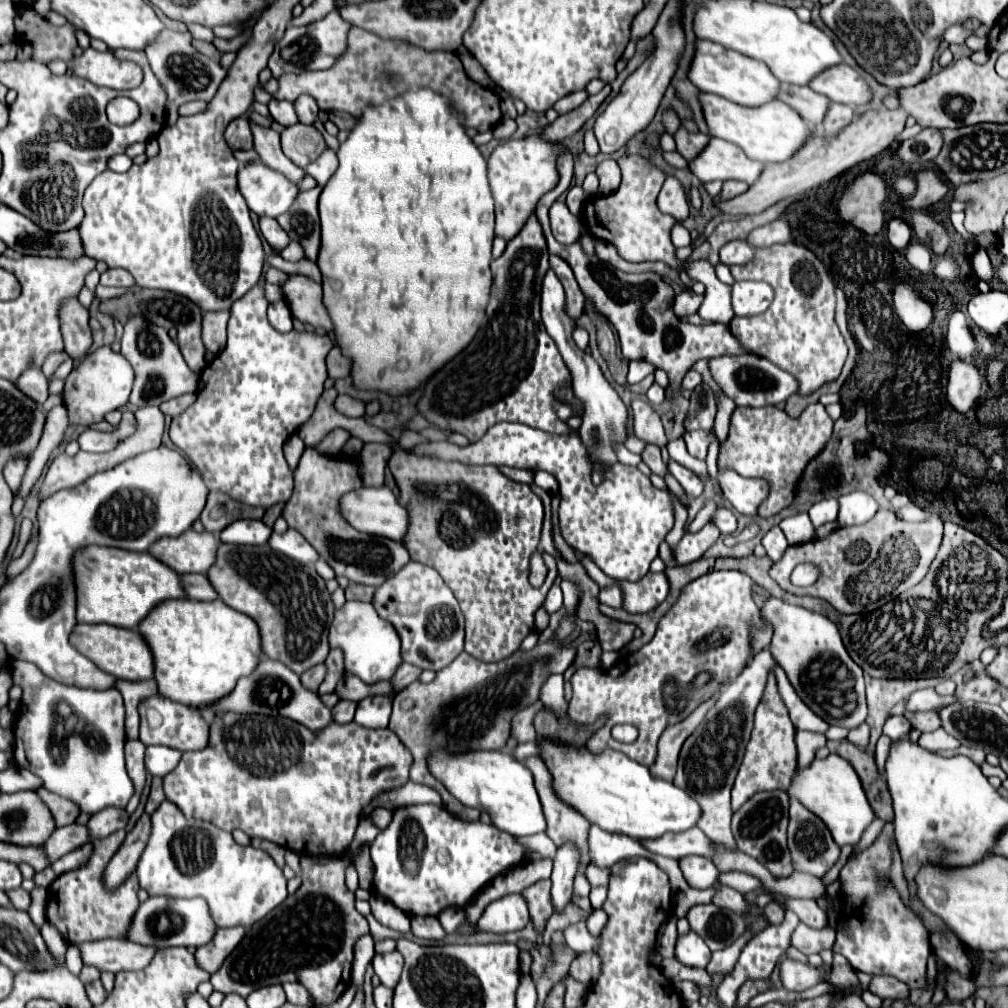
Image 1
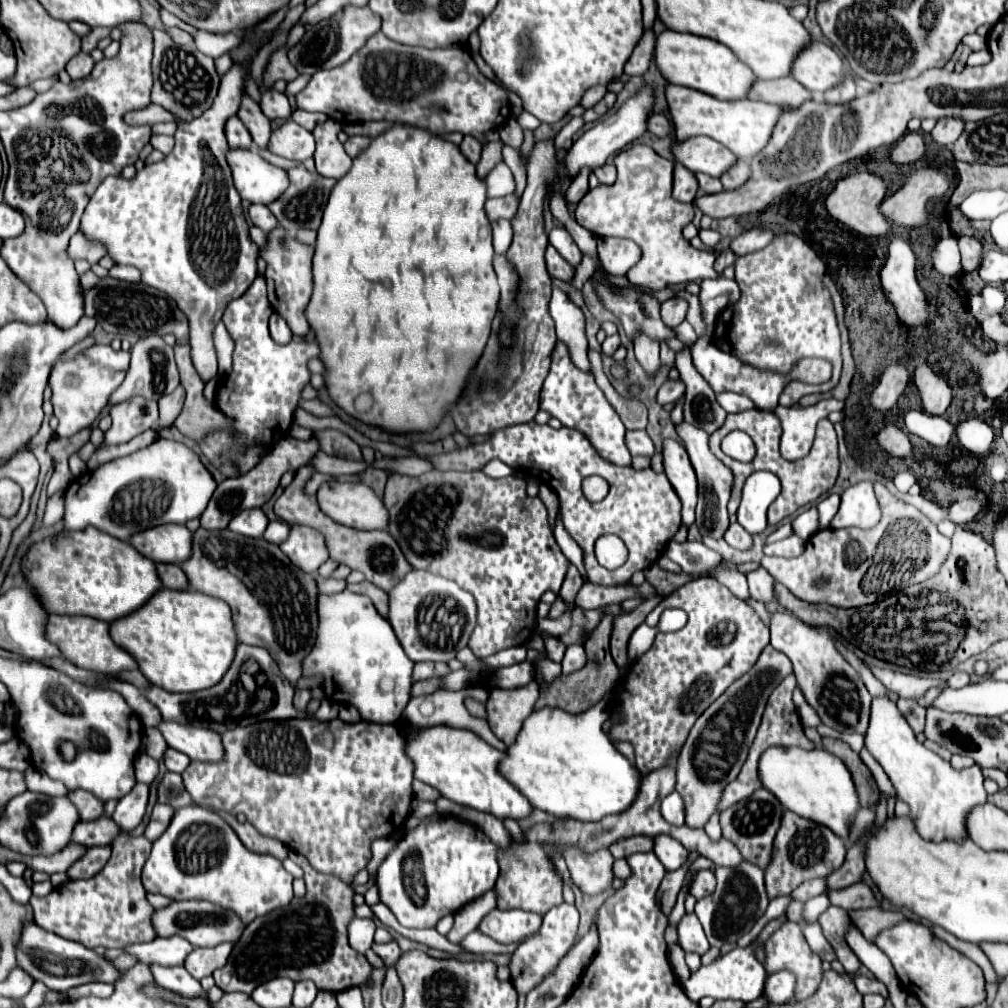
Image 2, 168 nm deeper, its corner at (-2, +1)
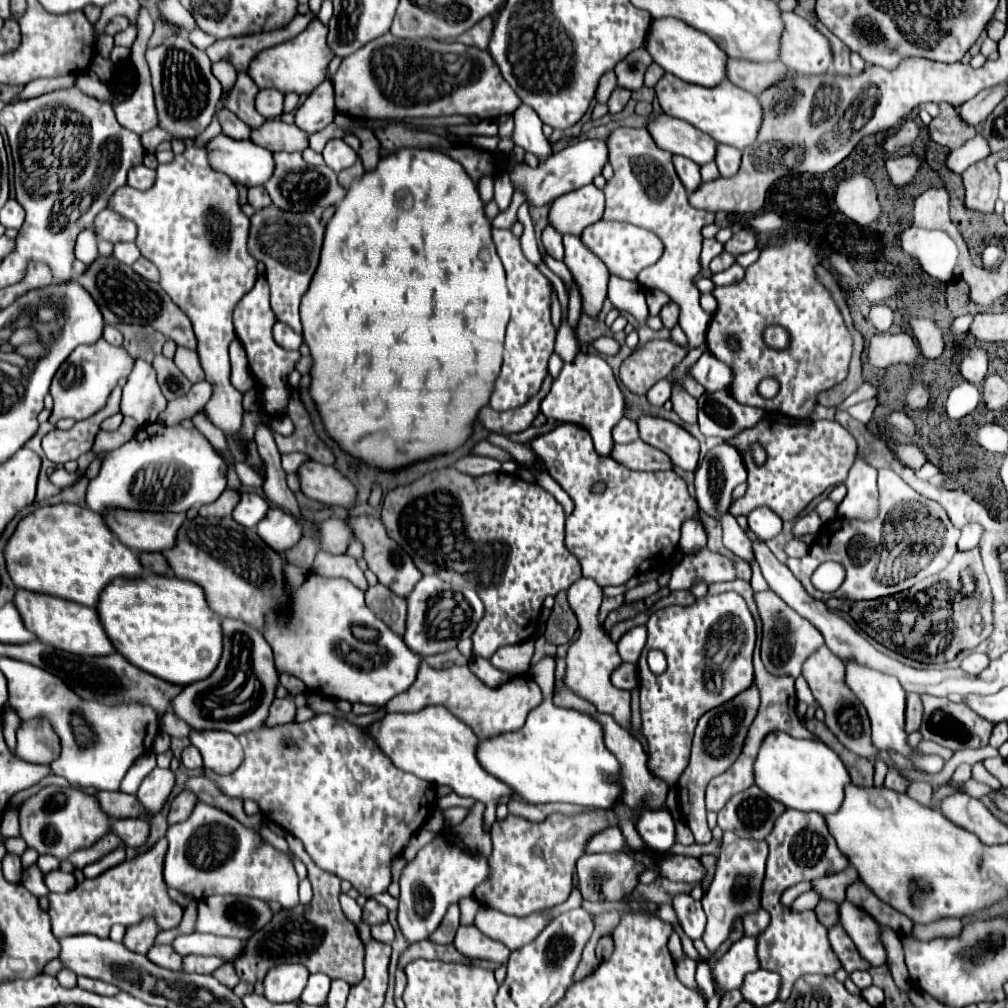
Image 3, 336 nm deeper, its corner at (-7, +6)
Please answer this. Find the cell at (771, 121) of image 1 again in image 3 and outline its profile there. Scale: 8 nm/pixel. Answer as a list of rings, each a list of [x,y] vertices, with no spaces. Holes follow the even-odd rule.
[[[664,74],[654,86],[654,92],[666,114],[690,122],[694,128],[712,136],[720,144],[730,144],[738,150],[744,150],[758,136],[758,126],[762,122],[760,102],[754,94],[734,86],[730,80],[724,80],[714,88],[706,88],[698,84],[686,84],[674,74]]]

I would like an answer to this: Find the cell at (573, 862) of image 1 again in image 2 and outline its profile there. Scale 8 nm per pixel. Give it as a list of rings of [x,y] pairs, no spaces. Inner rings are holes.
[[[567,903],[555,905],[543,917],[539,935],[525,941],[523,945],[519,945],[519,949],[513,953],[513,959],[511,959],[511,983],[519,995],[529,993],[549,971],[553,971],[557,967],[561,957],[573,947],[577,923],[579,923],[579,911],[575,909],[575,905],[567,905]]]

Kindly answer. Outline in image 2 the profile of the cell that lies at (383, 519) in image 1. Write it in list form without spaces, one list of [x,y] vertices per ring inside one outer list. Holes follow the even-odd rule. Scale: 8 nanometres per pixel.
[[[325,483],[317,491],[317,499],[321,511],[325,511],[333,521],[345,527],[353,527],[359,531],[375,531],[389,527],[389,511],[385,509],[383,499],[377,497],[377,493],[363,483]]]

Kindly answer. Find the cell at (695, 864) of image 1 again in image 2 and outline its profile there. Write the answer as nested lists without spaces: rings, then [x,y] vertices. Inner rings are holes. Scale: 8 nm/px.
[[[657,837],[657,847],[653,851],[667,871],[677,871],[689,861],[689,851],[669,837]]]

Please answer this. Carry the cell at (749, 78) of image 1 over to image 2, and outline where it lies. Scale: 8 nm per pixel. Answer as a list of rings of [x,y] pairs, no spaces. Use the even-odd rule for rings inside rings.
[[[663,31],[657,37],[655,63],[669,83],[699,89],[725,101],[745,99],[749,95],[749,89],[757,81],[757,75],[751,71],[751,67],[741,63],[741,59],[729,47],[709,37],[697,37],[691,33]]]

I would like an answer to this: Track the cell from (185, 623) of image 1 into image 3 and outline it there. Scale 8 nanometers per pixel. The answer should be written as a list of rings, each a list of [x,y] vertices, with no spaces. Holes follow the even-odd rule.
[[[156,574],[118,578],[98,598],[96,612],[116,652],[166,682],[186,686],[208,678],[218,666],[222,654],[220,618],[206,606],[204,590],[194,582]]]

